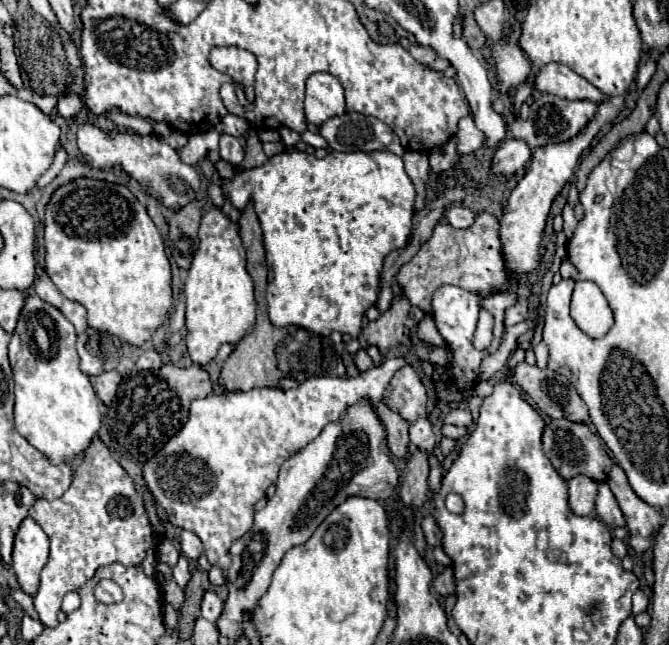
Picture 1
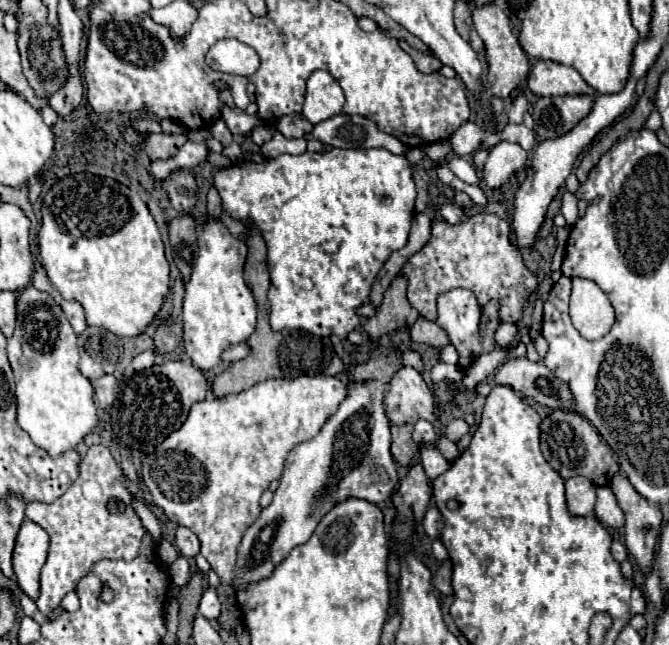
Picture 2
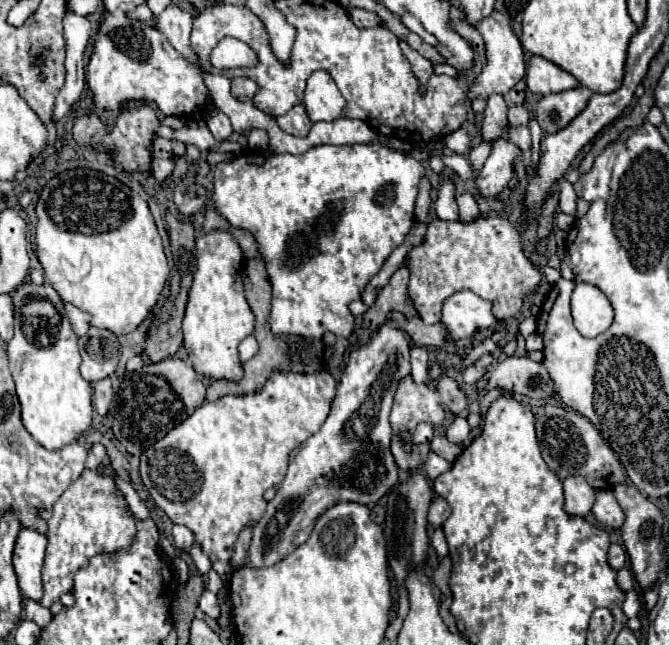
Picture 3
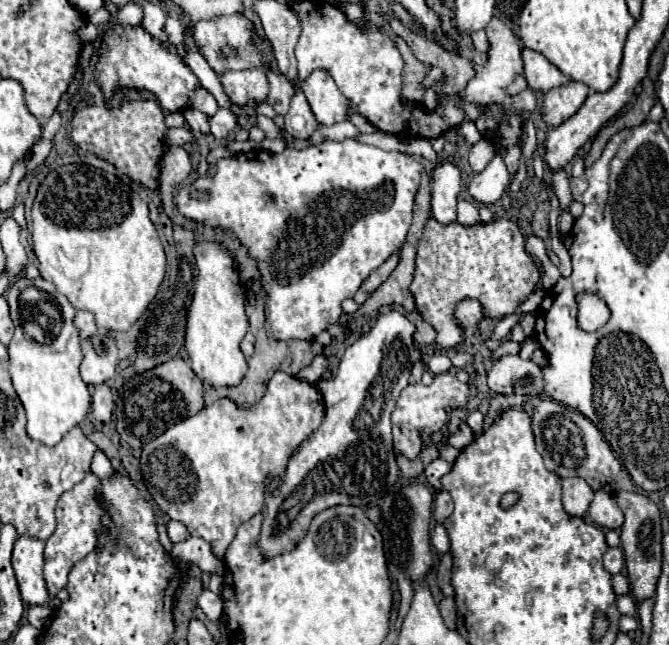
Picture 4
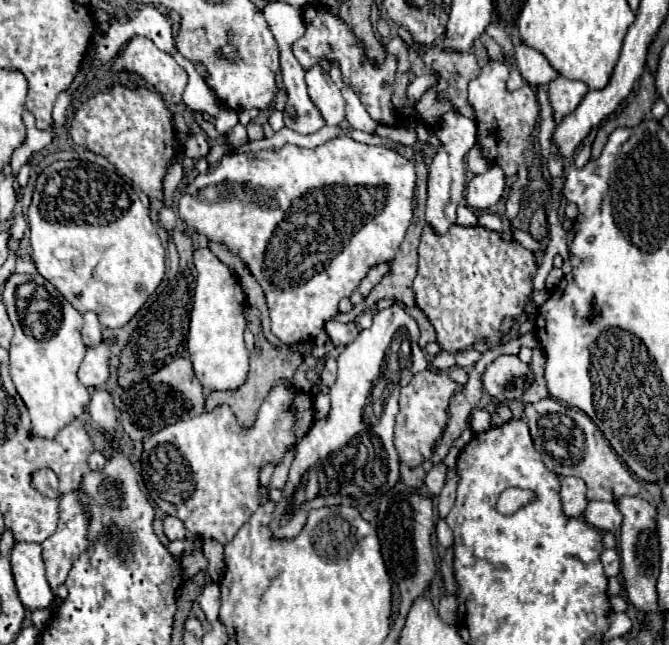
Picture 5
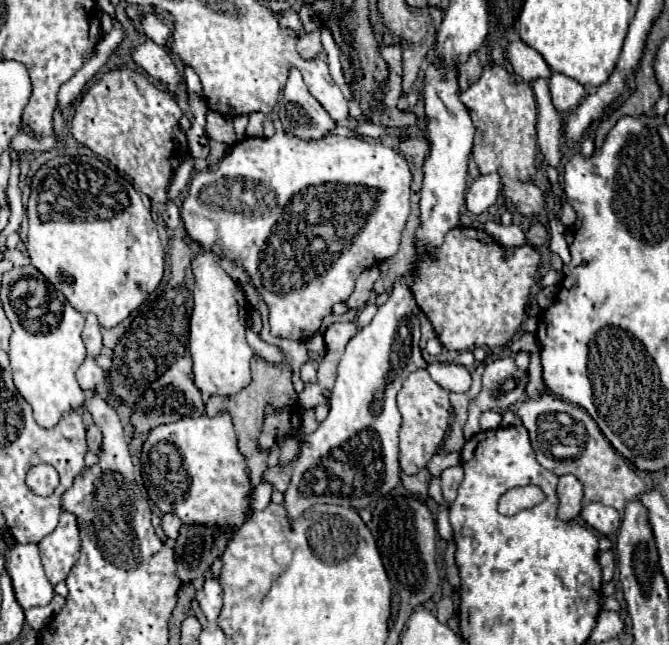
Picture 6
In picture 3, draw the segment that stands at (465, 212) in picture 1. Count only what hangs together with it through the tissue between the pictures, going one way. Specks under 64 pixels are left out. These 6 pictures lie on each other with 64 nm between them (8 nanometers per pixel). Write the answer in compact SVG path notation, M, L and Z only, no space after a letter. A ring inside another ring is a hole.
M446 178L438 190L436 216L440 220L458 220L458 206L454 202L454 184L452 178Z

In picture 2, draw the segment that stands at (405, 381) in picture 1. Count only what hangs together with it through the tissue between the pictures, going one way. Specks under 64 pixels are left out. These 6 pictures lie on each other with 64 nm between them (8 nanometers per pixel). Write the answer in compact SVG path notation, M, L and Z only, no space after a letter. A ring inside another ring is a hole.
M404 366L392 376L384 408L394 424L416 424L420 418L436 420L432 392L412 366Z

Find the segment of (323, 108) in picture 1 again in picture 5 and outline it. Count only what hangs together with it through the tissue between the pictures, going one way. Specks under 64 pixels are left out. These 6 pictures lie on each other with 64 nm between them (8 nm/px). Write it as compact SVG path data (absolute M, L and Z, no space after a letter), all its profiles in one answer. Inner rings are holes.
M322 66L310 68L306 72L306 86L310 92L310 100L320 110L324 122L328 126L338 126L344 122L344 98Z

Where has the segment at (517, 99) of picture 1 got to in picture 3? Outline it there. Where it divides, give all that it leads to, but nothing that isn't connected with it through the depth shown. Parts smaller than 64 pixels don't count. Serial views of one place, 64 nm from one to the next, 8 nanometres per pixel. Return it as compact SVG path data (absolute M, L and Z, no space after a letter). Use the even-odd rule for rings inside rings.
M520 104L509 108L508 124L512 126L527 126L529 122L529 112L526 105Z

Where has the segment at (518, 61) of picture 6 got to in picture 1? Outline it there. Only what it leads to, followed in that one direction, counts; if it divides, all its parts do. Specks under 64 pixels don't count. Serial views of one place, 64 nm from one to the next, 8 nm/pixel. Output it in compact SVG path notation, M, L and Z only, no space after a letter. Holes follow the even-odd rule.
M548 64L540 68L538 76L534 78L534 86L540 92L554 94L566 100L590 100L596 104L608 100L608 96L602 94L596 86L592 86L588 80L584 80L582 76L578 76L562 64Z

